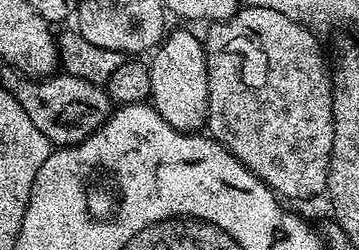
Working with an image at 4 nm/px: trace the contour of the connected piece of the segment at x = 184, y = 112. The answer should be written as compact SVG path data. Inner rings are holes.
M173 32L162 39L148 61L151 74L151 103L155 111L175 130L197 134L206 127L209 118L209 83L207 58L200 35L193 32Z

